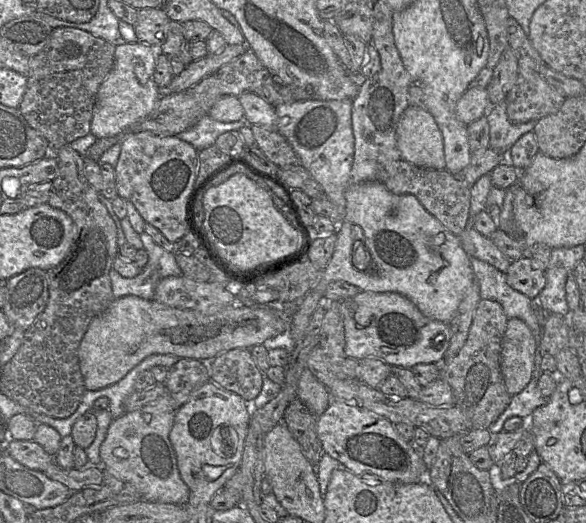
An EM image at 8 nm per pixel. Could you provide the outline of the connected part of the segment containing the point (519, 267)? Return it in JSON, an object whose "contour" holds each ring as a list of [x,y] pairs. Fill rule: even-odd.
{"contour":[[[530,256],[512,262],[506,272],[510,287],[534,300],[546,285],[545,271],[534,268]]]}

